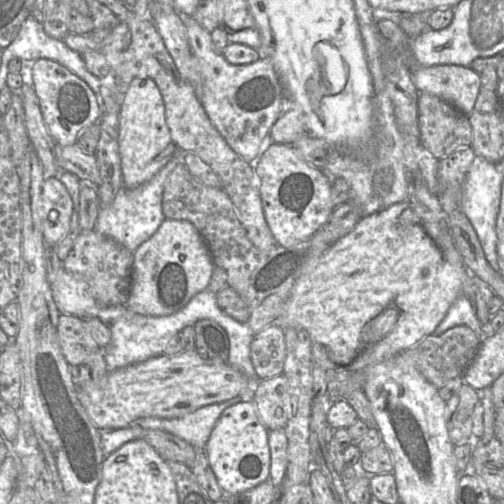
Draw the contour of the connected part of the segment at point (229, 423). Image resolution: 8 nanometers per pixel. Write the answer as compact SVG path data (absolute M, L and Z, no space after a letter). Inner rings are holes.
M253 401L237 403L222 412L206 443L205 453L225 495L250 490L269 480L271 456L268 431Z

